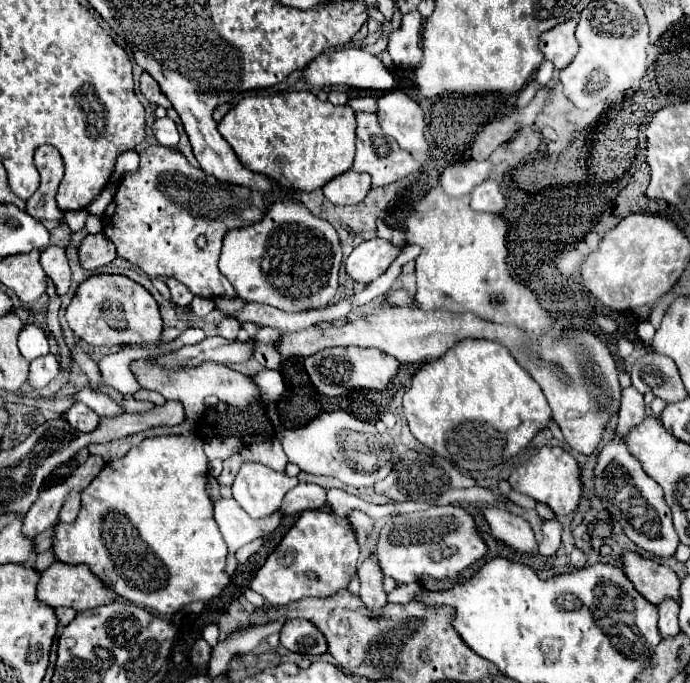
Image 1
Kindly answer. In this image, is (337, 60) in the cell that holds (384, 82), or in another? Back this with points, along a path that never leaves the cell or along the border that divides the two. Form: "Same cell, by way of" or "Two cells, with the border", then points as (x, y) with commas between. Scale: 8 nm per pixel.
Same cell, by way of (361, 62)

